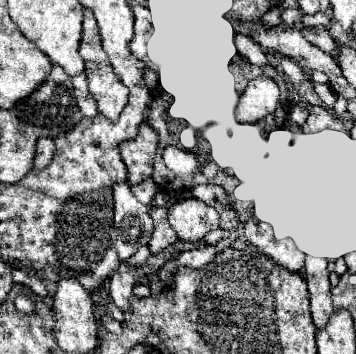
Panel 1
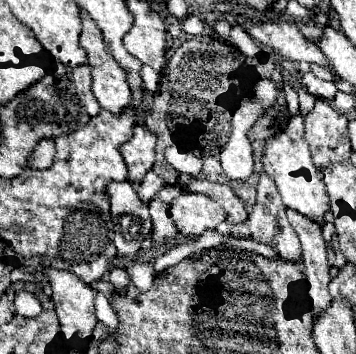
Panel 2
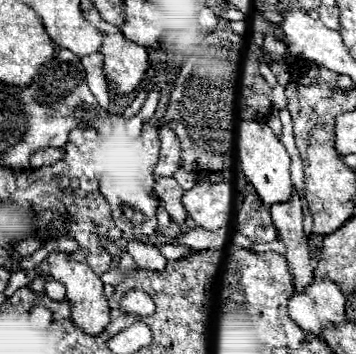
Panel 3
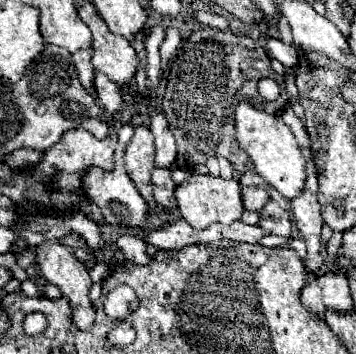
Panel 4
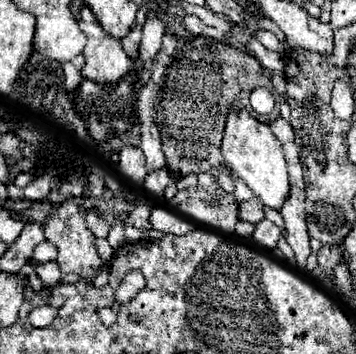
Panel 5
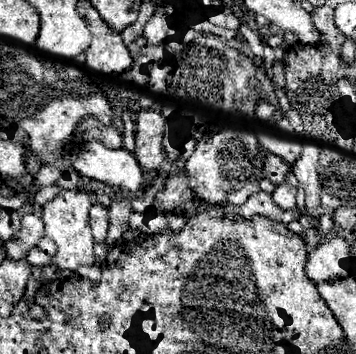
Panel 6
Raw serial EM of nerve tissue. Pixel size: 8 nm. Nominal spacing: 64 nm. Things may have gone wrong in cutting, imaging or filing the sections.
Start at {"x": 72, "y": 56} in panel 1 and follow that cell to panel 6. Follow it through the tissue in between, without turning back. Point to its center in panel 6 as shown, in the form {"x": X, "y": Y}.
{"x": 62, "y": 35}

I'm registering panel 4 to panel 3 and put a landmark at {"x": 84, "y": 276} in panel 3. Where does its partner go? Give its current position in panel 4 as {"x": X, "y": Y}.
{"x": 73, "y": 276}

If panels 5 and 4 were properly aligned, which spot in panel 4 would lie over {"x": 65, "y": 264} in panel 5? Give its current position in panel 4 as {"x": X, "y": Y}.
{"x": 57, "y": 277}

